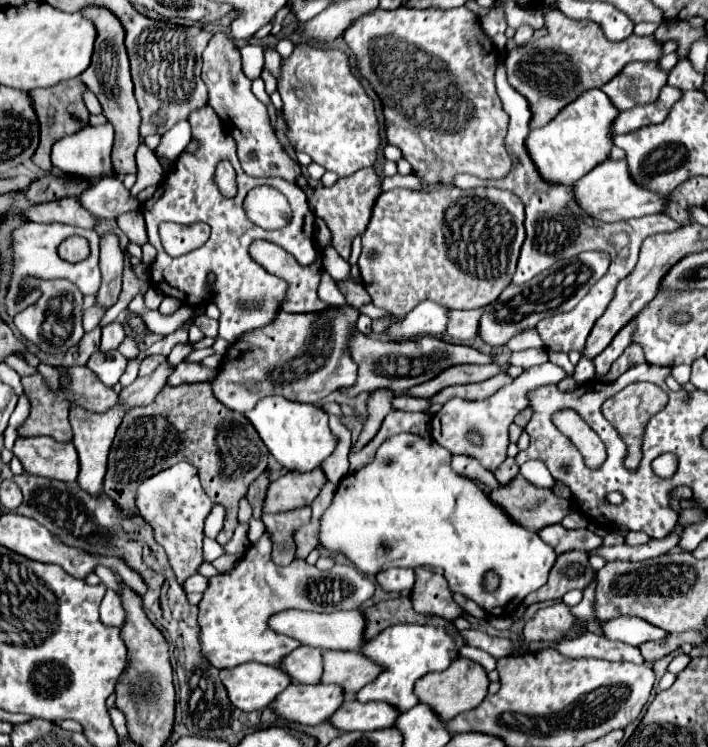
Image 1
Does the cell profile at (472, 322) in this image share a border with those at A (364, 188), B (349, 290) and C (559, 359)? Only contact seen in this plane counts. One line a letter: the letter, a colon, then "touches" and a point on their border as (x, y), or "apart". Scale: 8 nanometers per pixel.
A: apart
B: apart
C: apart

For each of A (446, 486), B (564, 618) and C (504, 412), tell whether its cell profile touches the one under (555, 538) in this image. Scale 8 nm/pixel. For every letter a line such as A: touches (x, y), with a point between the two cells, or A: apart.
A: touches (547, 543)
B: apart
C: apart

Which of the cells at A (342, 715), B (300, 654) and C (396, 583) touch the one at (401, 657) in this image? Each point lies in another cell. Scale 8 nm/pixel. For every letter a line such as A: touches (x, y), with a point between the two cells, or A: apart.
A: touches (378, 701)
B: apart
C: apart

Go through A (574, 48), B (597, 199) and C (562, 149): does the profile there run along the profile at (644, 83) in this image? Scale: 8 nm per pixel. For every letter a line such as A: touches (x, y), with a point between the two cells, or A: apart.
A: touches (625, 66)
B: apart
C: touches (610, 99)

